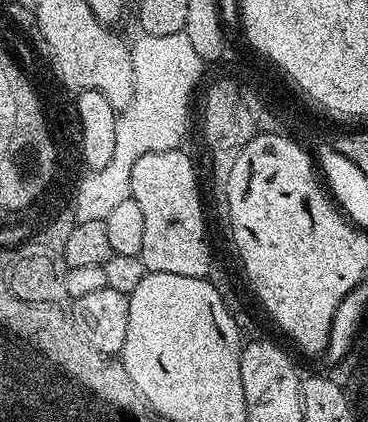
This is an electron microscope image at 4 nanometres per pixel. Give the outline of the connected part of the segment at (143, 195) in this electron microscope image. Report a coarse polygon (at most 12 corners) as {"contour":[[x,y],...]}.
{"contour":[[137,158],[147,272],[206,277],[213,263],[195,164]]}

